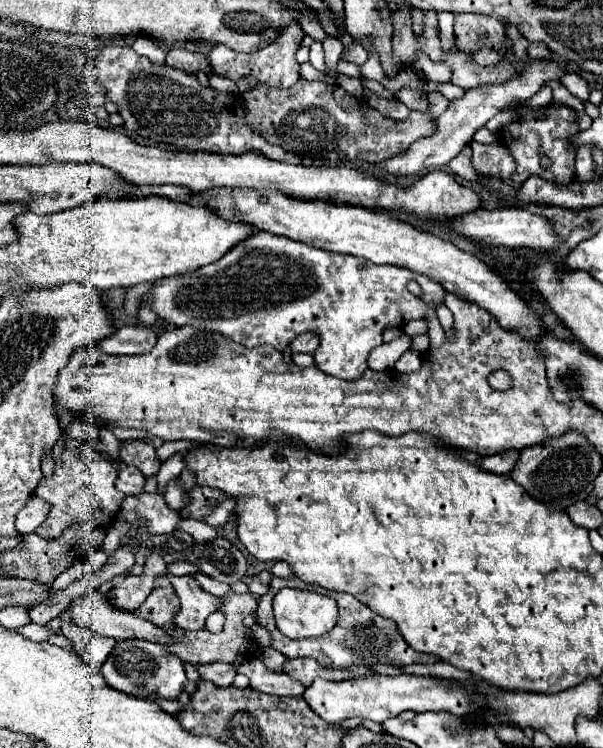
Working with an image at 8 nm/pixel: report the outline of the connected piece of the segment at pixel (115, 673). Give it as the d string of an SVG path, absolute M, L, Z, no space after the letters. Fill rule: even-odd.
M138 640L118 642L112 654L108 656L108 660L104 662L102 674L112 688L132 696L142 696L142 698L148 698L152 692L156 692L162 698L176 700L176 696L182 692L186 682L182 662L178 656L174 656L168 650L168 646L154 644L154 642L138 642Z

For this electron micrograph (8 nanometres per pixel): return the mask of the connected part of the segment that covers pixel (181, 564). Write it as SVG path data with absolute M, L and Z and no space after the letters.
M178 561L167 565L168 572L174 576L184 576L184 574L198 574L200 570L188 561Z

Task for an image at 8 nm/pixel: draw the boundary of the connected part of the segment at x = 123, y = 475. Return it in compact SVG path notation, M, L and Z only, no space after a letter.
M126 466L124 470L120 470L118 474L118 480L116 480L116 488L126 494L126 496L132 496L132 494L140 494L144 492L144 482L146 478L142 476L142 472L134 466Z

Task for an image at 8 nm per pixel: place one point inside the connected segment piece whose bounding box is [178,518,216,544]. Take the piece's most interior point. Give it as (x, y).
(203, 534)

